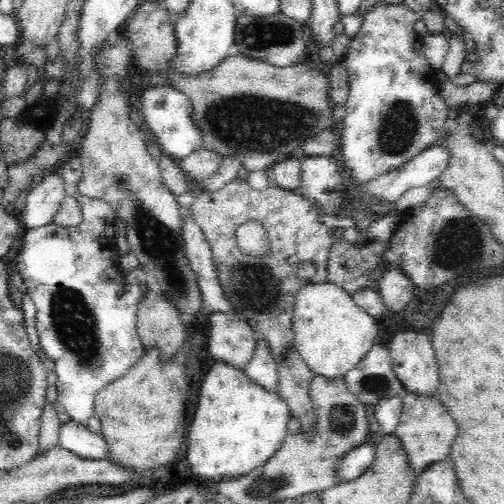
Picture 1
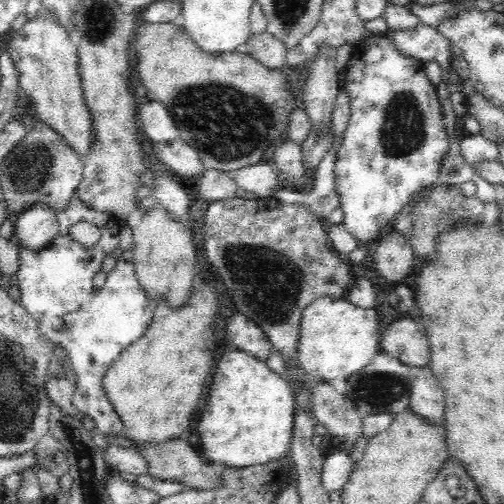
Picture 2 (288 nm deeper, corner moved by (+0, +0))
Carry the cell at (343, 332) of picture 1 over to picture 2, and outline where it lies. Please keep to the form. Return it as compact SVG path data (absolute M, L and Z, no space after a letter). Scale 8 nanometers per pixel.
M330 296L314 300L302 314L298 338L300 368L324 384L330 384L338 394L346 394L350 376L362 372L380 352L380 324L374 308L358 308L346 298L336 300Z

